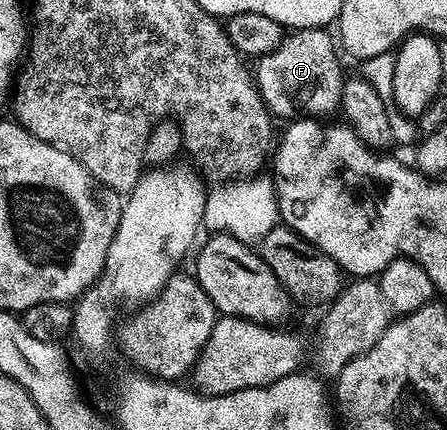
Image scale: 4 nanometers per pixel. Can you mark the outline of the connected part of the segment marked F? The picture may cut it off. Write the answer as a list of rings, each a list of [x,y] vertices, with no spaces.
[[[323,27],[296,29],[284,36],[283,42],[272,53],[258,58],[256,65],[259,66],[253,69],[255,84],[259,87],[263,102],[276,118],[291,117],[300,109],[300,114],[319,119],[322,113],[339,109],[345,72],[339,66],[340,54],[337,52],[336,38],[332,34],[330,37],[327,32]]]

